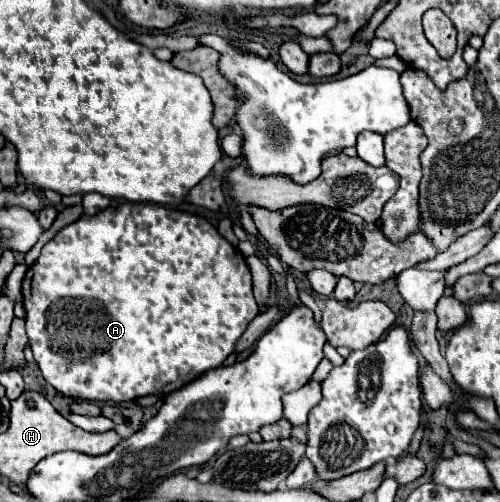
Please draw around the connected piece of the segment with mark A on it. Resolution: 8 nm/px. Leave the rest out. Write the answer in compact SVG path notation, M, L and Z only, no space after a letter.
M123 203L119 207L107 207L91 217L83 215L75 223L63 227L43 247L39 259L27 269L27 275L23 279L23 307L27 311L25 321L27 321L29 345L43 373L43 379L67 397L87 401L113 401L113 403L127 403L143 395L163 397L191 383L201 373L221 367L223 361L235 351L235 345L239 337L245 333L249 321L259 313L245 257L235 249L235 261L233 261L233 245L219 235L217 227L193 213L155 203Z

